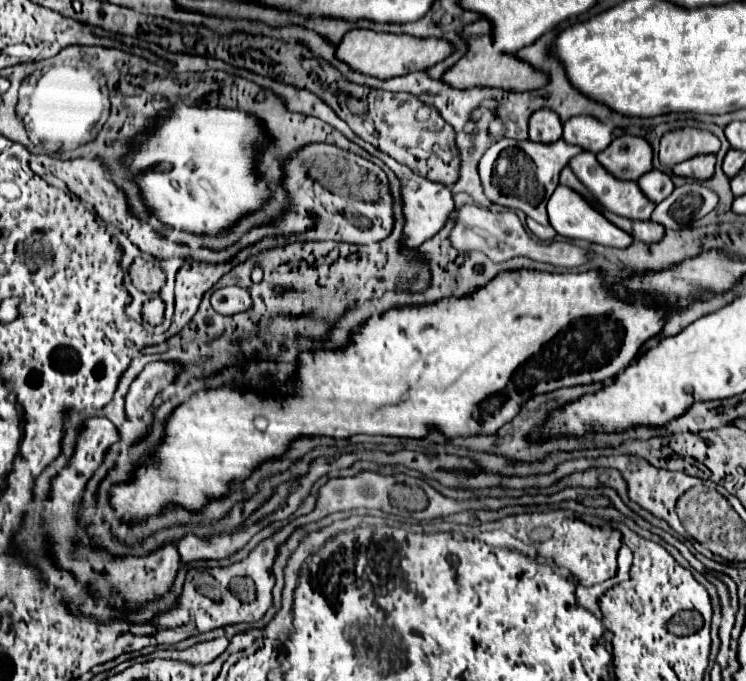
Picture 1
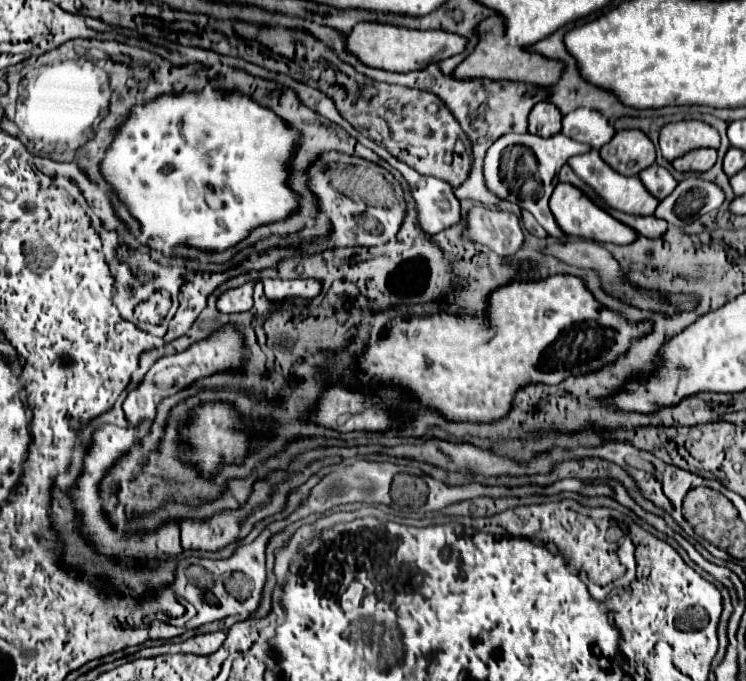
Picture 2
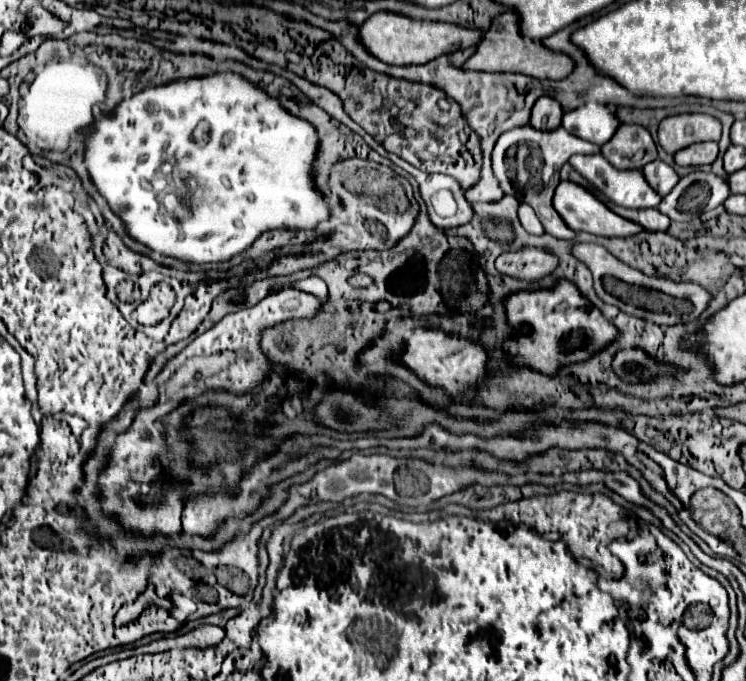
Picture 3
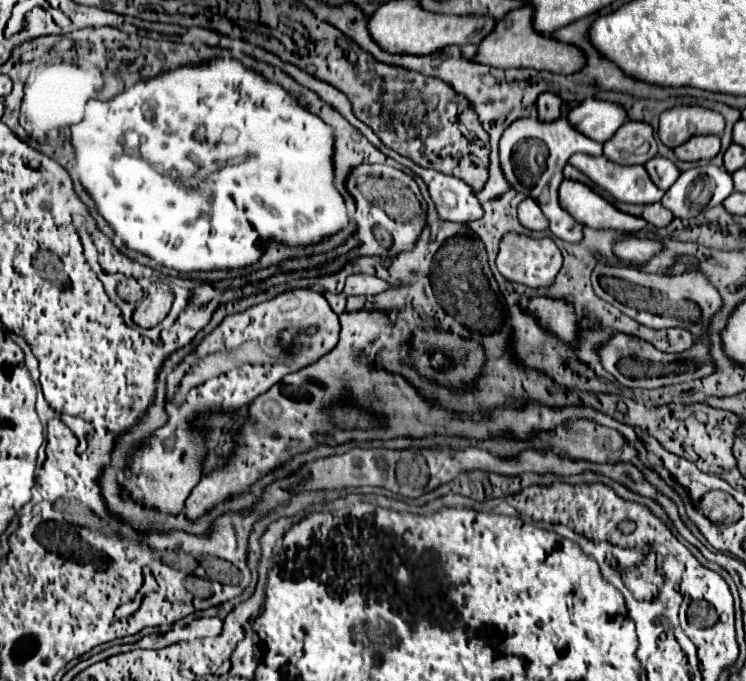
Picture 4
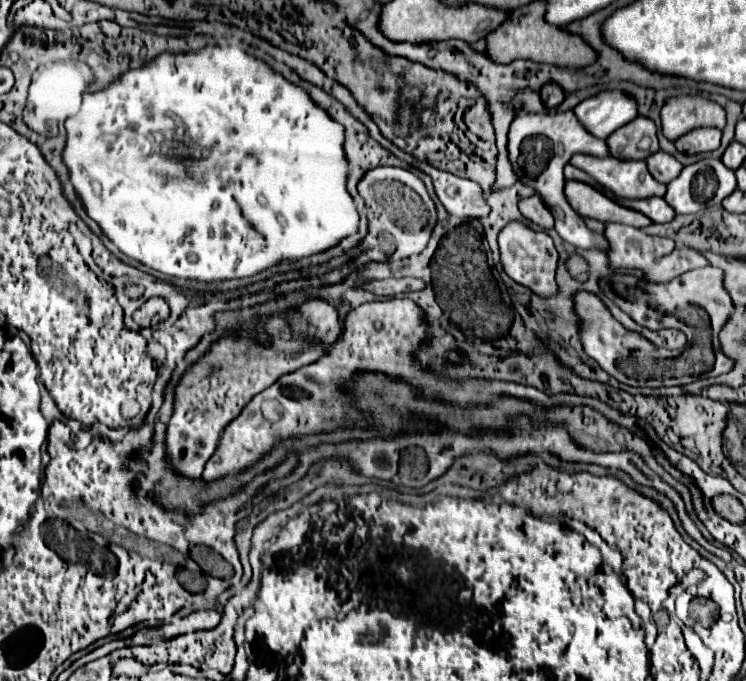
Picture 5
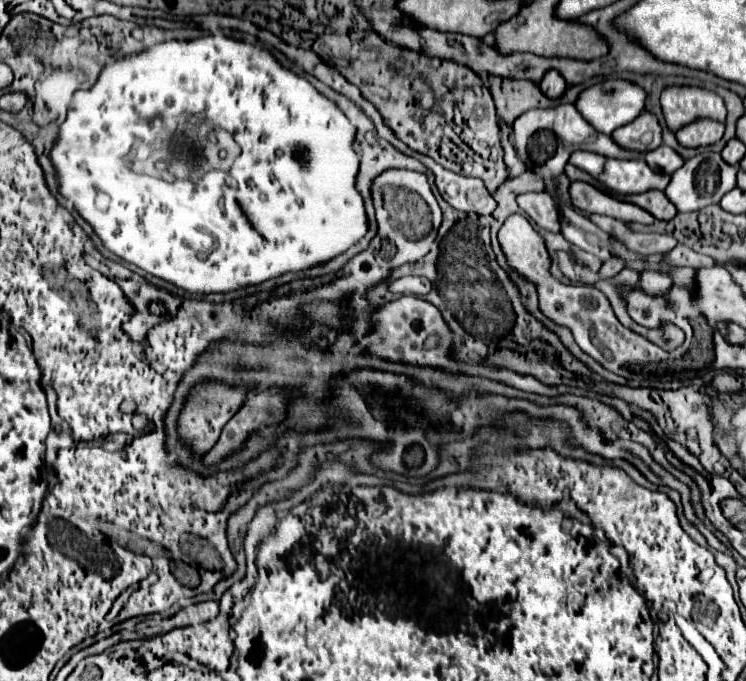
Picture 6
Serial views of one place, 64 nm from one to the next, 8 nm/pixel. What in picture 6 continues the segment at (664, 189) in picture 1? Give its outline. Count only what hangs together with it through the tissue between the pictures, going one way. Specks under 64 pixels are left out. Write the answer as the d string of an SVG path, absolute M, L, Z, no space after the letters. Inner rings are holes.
M660 146L660 148L656 148L656 150L652 150L652 152L648 152L646 154L646 162L648 162L648 166L656 172L656 168L660 170L660 172L664 172L664 174L674 174L678 168L680 168L680 164L684 164L684 160L672 150L672 148L668 148L668 146Z

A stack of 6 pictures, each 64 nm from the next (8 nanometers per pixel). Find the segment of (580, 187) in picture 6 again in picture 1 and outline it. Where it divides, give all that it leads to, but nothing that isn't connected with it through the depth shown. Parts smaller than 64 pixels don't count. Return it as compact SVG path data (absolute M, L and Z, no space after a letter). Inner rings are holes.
M558 186L548 200L548 220L550 226L556 230L558 236L570 238L570 240L586 240L592 244L602 244L602 246L612 246L612 248L626 248L632 244L632 236L626 236L626 232L620 232L614 224L608 224L600 212L596 212L578 192L570 190L568 186Z

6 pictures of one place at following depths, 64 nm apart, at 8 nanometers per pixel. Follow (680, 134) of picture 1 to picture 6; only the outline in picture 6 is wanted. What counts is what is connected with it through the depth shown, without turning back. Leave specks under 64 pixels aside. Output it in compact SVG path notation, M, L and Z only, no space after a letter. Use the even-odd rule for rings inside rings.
M666 88L660 98L666 126L676 132L700 118L724 122L726 106L720 96L700 88Z

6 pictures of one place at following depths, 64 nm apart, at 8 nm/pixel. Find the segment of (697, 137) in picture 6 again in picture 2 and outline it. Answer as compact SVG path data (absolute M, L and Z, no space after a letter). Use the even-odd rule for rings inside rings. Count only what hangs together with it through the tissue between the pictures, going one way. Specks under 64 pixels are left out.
M700 148L698 152L690 152L680 160L674 160L672 166L678 172L708 172L716 164L716 150Z

